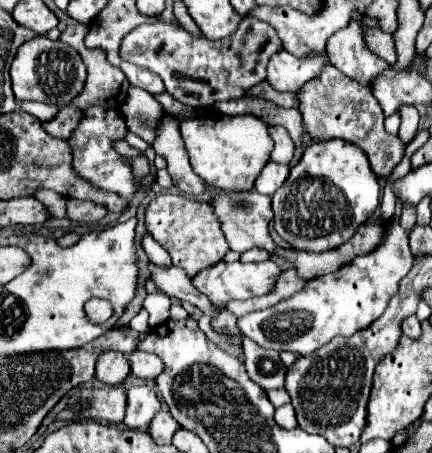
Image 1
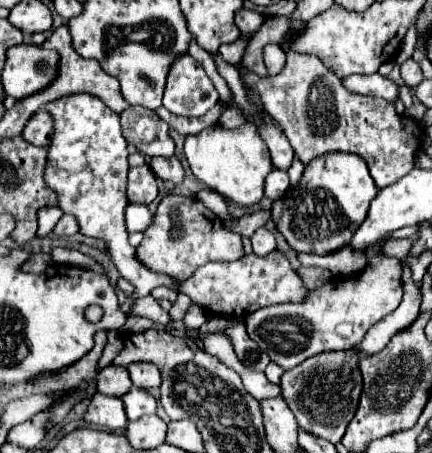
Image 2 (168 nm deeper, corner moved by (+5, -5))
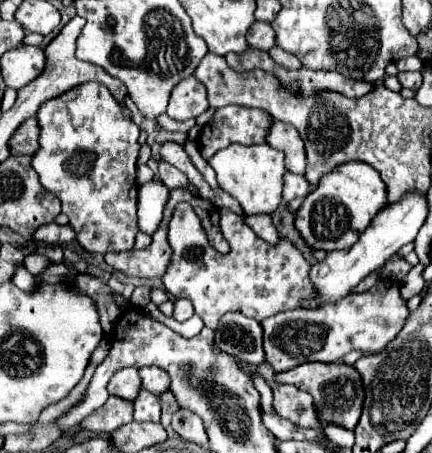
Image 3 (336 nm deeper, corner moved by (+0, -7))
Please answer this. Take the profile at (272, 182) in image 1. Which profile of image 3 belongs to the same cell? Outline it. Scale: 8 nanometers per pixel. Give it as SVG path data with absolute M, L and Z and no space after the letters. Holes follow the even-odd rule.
M285 173L285 177L283 177L283 199L285 201L291 201L295 197L303 197L309 191L311 191L311 187L303 175Z

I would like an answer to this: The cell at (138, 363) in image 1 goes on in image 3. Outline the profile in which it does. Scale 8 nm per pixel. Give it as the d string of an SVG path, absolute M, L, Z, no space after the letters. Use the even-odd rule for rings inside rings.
M141 367L139 375L143 379L143 389L151 391L153 395L161 395L169 389L169 375L159 367Z

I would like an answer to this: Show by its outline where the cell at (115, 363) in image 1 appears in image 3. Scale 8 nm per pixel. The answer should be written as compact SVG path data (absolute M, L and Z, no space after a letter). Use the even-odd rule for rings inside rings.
M133 367L117 371L109 381L109 393L117 395L121 399L133 401L139 391L141 391L141 377L139 377L137 369L133 369Z

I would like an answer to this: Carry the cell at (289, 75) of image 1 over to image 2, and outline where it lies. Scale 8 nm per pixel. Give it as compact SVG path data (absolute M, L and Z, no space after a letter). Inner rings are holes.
M266 45L264 47L264 63L266 63L266 69L268 69L268 75L276 75L284 69L284 63L286 63L286 55L280 47L276 45Z

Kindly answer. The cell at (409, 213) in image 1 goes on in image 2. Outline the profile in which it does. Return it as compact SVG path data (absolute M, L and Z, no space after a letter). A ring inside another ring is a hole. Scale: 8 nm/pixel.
M392 239L390 245L384 245L382 253L388 255L388 257L394 257L398 261L402 261L408 255L412 243L414 243L414 239Z

